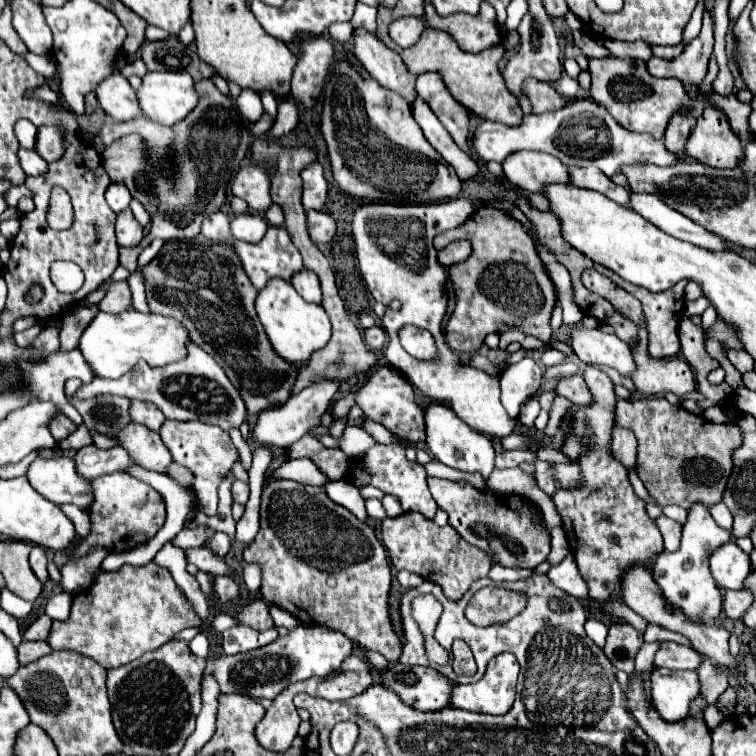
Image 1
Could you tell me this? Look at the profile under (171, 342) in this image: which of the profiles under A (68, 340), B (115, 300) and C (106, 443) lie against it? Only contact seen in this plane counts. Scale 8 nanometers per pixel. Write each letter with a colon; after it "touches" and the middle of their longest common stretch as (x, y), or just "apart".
A: touches (85, 329)
B: touches (116, 312)
C: apart

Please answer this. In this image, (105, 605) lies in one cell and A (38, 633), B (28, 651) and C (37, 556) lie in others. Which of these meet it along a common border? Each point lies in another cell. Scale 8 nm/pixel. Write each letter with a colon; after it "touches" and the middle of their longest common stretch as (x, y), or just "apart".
A: touches (50, 630)
B: touches (49, 644)
C: apart

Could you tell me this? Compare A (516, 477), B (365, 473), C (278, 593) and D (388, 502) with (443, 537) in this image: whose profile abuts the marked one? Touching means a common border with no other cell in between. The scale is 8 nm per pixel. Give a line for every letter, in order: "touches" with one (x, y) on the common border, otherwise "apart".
A: apart
B: touches (420, 513)
C: touches (385, 550)
D: touches (395, 516)

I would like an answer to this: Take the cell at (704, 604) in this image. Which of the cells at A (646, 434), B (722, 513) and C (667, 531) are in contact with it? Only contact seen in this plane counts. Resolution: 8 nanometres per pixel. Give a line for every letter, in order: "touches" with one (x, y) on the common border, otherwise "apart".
A: touches (700, 504)
B: touches (717, 523)
C: touches (679, 542)

